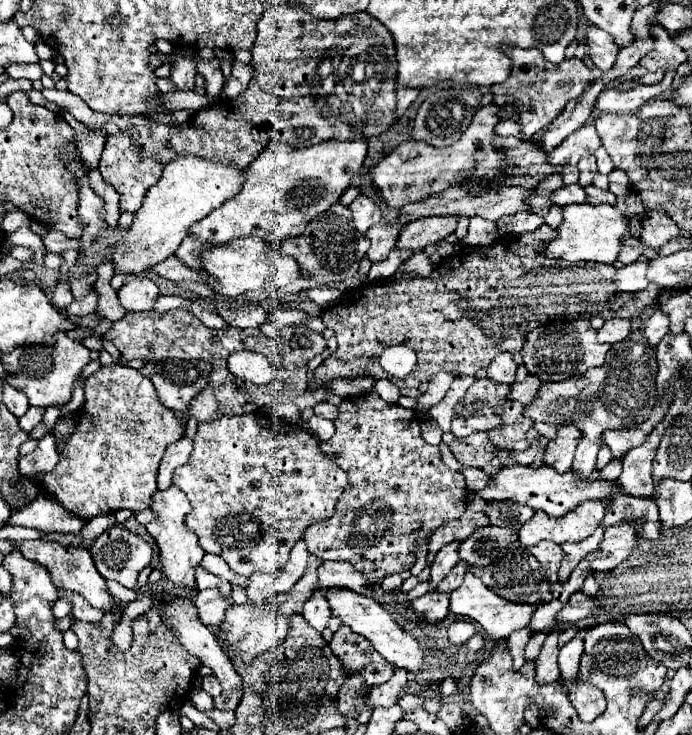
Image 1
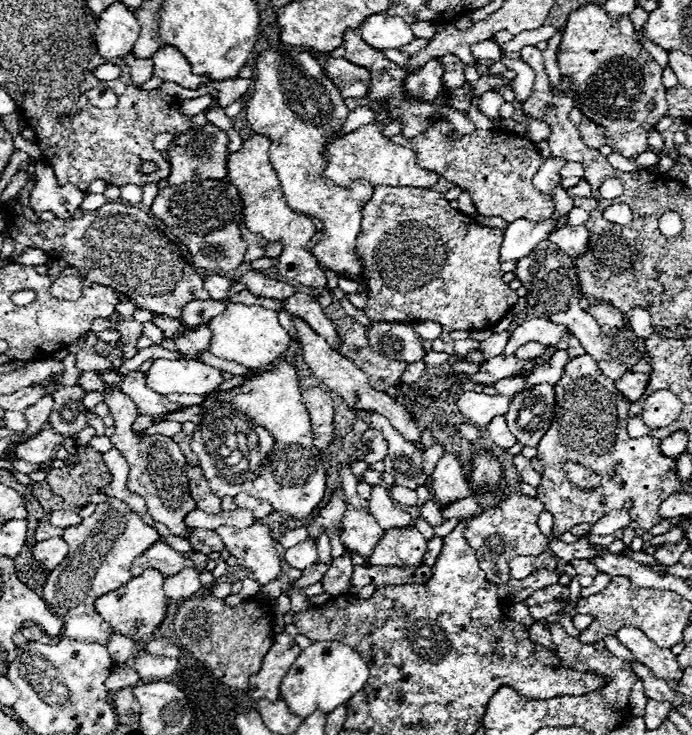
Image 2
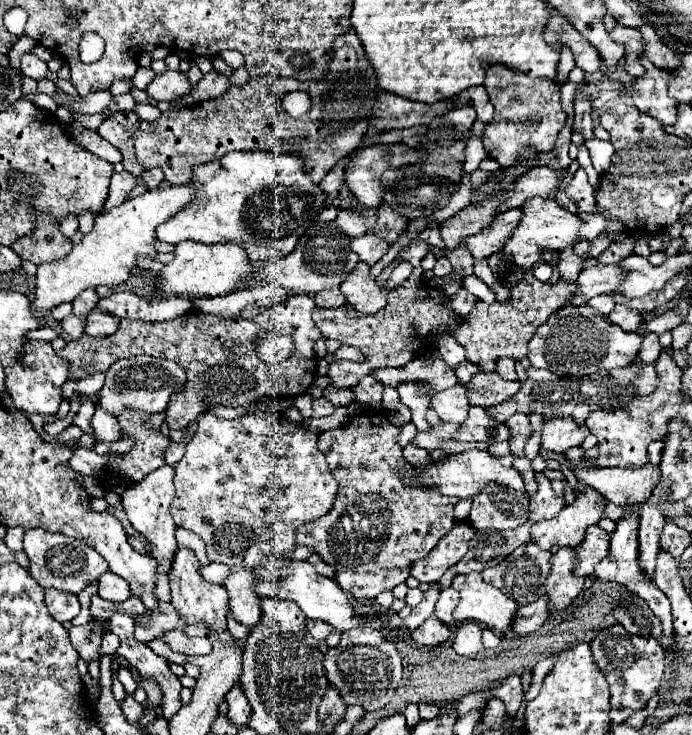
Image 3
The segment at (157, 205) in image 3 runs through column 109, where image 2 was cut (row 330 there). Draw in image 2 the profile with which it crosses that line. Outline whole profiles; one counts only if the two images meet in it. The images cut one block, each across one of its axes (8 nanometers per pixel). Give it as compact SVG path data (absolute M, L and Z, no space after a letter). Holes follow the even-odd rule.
M228 304L222 314L214 316L208 322L208 328L214 336L210 342L210 352L218 358L232 360L250 370L266 370L274 364L276 358L280 358L286 352L290 344L288 332L278 324L278 312L268 310L264 306Z

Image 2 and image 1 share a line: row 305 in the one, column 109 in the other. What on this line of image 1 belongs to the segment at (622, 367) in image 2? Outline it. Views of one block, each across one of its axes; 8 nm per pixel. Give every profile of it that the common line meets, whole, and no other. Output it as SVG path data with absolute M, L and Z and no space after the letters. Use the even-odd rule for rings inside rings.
M112 526L104 534L100 534L94 544L88 548L92 554L92 560L96 564L96 570L106 578L106 580L116 580L126 588L134 588L138 574L152 562L154 556L154 546L146 542L142 536L128 532L122 526Z

